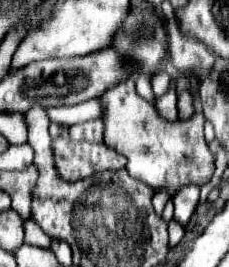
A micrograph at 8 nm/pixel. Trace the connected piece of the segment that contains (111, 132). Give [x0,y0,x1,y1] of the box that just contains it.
[101,77,213,195]

